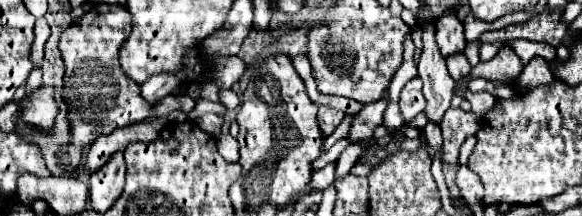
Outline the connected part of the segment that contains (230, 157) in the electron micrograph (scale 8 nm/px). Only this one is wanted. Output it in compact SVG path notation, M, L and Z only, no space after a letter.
M220 134L216 138L218 152L226 158L226 162L238 162L238 142L230 134Z

